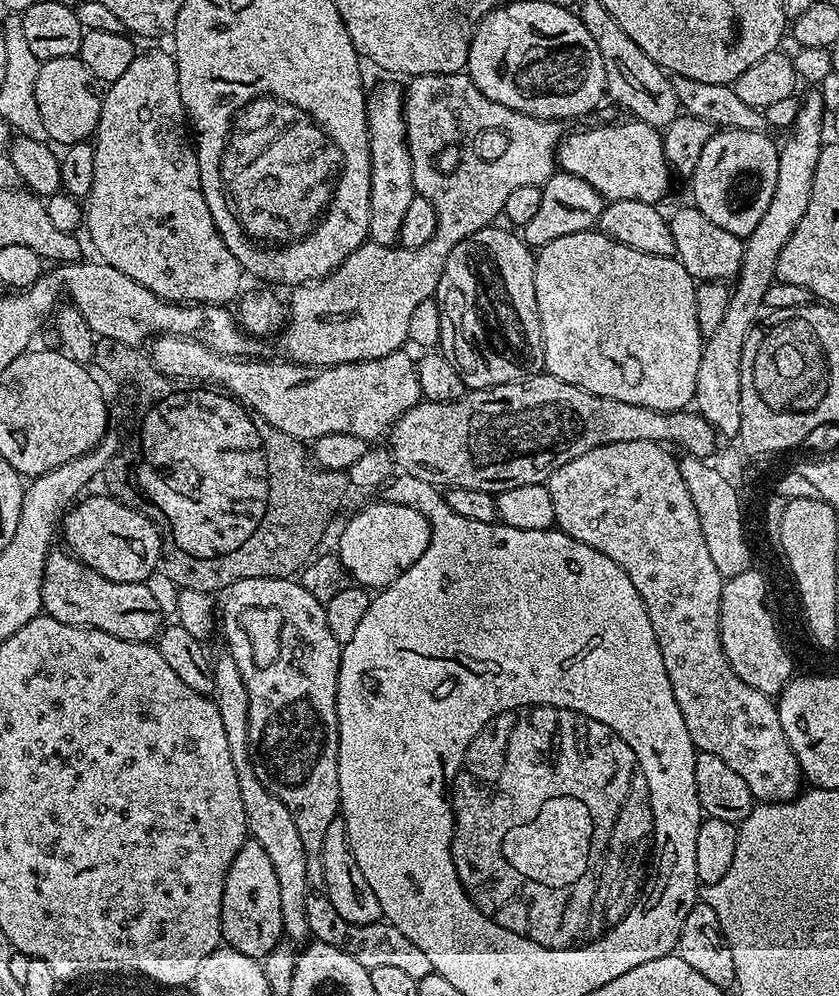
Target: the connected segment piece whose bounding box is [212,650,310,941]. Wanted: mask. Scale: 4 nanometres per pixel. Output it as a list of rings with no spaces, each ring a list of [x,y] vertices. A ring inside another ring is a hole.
[[[226,650],[220,657],[212,660],[212,677],[216,683],[214,699],[218,706],[218,714],[222,714],[222,726],[226,726],[226,742],[230,742],[230,758],[234,758],[234,770],[238,774],[238,786],[242,794],[242,806],[246,810],[248,834],[251,839],[266,850],[270,863],[274,865],[274,874],[278,878],[278,895],[282,901],[282,926],[284,936],[292,940],[309,939],[308,919],[306,918],[306,902],[310,895],[308,883],[308,855],[306,846],[302,846],[302,838],[298,834],[298,826],[294,826],[294,818],[290,810],[262,782],[258,782],[258,774],[254,774],[252,763],[248,757],[248,695],[242,682],[242,674],[234,662],[234,658]]]

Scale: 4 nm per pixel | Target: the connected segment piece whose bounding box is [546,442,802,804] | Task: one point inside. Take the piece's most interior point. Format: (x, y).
(629, 501)

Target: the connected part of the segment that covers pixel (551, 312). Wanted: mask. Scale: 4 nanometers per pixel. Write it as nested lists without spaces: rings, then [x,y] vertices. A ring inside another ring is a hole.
[[[598,230],[566,234],[566,238],[554,238],[554,242],[545,244],[535,253],[535,257],[534,290],[544,339],[544,366],[547,375],[557,376],[562,382],[570,382],[590,394],[614,398],[618,402],[634,402],[634,406],[646,406],[655,412],[679,412],[693,403],[704,340],[698,330],[698,314],[694,314],[697,281],[693,280],[679,260],[670,256],[642,254],[642,250],[630,250],[630,246],[622,246],[609,236],[603,236]]]

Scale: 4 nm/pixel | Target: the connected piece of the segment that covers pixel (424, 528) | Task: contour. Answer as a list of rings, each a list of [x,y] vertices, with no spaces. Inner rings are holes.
[[[378,502],[368,504],[348,520],[340,532],[338,555],[342,566],[361,588],[383,590],[393,584],[402,573],[427,550],[432,528],[424,512],[404,505]]]

